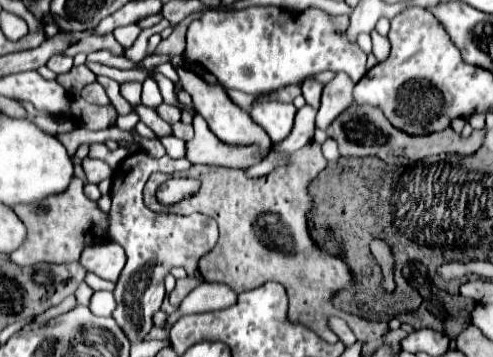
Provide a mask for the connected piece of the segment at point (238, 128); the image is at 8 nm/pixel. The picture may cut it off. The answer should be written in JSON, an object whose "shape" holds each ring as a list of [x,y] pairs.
{"shape":[[[179,67],[177,73],[179,73],[179,79],[183,83],[183,89],[193,97],[195,109],[203,115],[203,119],[209,125],[209,129],[219,137],[219,141],[223,141],[227,145],[235,145],[235,147],[241,147],[241,145],[243,147],[257,147],[257,151],[259,151],[259,155],[263,159],[269,155],[269,151],[271,151],[271,139],[269,139],[269,135],[257,123],[253,123],[253,119],[249,117],[247,111],[239,109],[227,97],[227,93],[225,93],[225,89],[221,85],[209,85],[199,75],[195,75],[193,71],[189,71],[185,67]]]}

